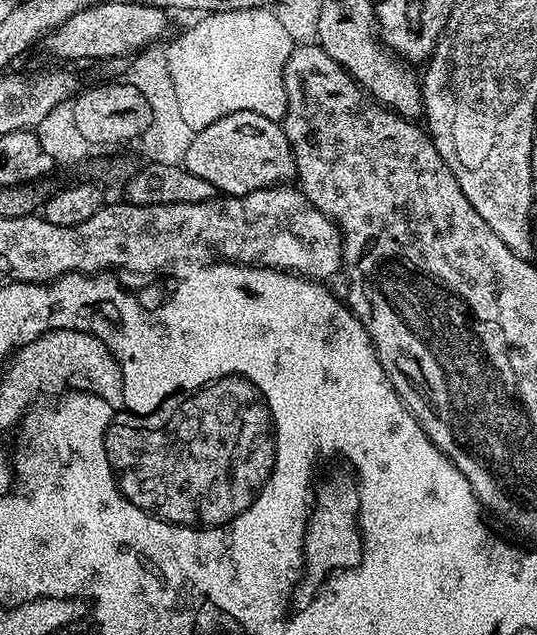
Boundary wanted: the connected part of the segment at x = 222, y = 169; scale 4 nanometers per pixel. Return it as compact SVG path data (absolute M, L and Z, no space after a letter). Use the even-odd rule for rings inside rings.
M237 111L195 132L182 166L209 180L216 192L236 198L261 188L287 184L296 177L295 157L282 125L253 111Z

